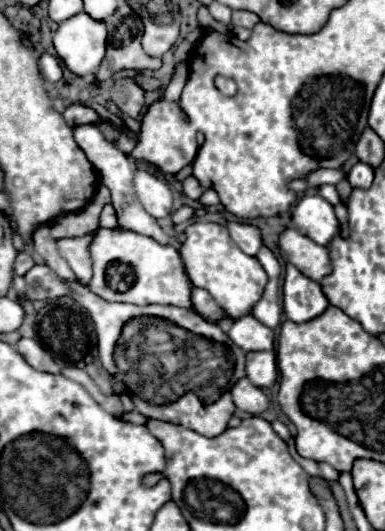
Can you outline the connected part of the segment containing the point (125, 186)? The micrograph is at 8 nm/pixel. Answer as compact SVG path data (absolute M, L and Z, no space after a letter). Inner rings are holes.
M96 124L76 126L74 128L74 138L76 138L76 144L82 148L82 152L86 154L88 162L96 168L100 184L104 184L110 190L110 194L112 194L112 206L118 206L118 224L114 228L116 230L132 230L132 232L150 236L158 244L170 244L170 238L164 234L164 230L158 226L158 222L152 216L148 216L148 212L142 208L142 204L138 202L138 198L134 194L134 188L132 188L132 178L134 178L134 172L136 172L134 162L130 162L130 158L124 152L120 152L116 148L116 144L108 142L102 136L102 132L98 130Z

